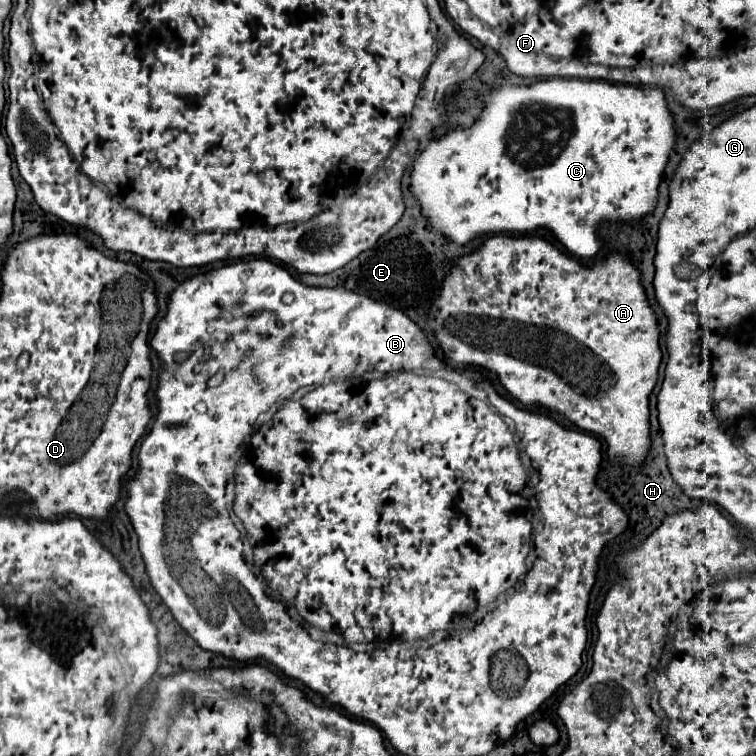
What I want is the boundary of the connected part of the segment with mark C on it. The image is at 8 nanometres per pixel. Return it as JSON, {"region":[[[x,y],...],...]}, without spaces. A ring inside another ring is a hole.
{"region":[[[547,79],[547,81],[537,81],[533,85],[505,85],[489,95],[485,95],[485,109],[481,117],[467,129],[451,131],[439,141],[429,141],[425,151],[415,159],[413,163],[413,173],[411,173],[411,191],[421,203],[423,211],[429,217],[431,227],[437,227],[443,235],[447,235],[455,243],[467,243],[481,233],[487,231],[513,231],[513,233],[529,233],[539,227],[553,231],[553,235],[567,247],[567,251],[575,257],[591,259],[599,251],[601,243],[597,237],[597,225],[601,219],[609,221],[633,221],[643,217],[655,207],[657,201],[657,185],[659,177],[663,175],[663,169],[667,165],[669,153],[675,143],[675,125],[673,117],[667,109],[667,101],[663,91],[651,89],[651,87],[633,87],[633,85],[617,85],[617,83],[607,83],[607,81],[579,81],[579,79]]]}

